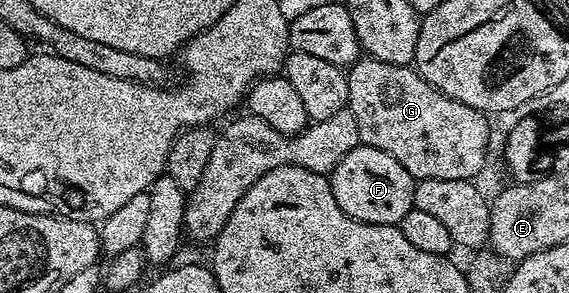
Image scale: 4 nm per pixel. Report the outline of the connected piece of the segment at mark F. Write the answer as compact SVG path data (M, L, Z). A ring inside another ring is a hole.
M360 143L345 154L328 179L340 210L360 222L398 226L404 214L414 207L414 176L408 174L392 154L384 154L384 150L376 150L367 144Z

